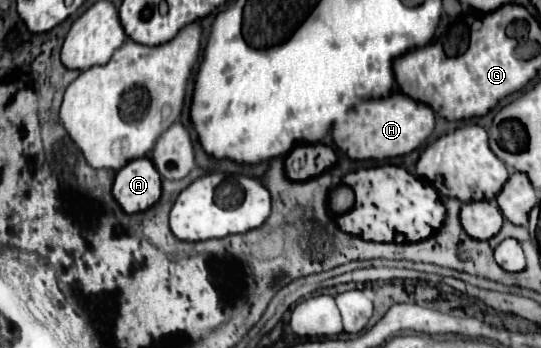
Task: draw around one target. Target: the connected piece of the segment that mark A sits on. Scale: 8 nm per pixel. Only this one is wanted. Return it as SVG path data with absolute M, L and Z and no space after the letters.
M133 159L117 175L113 197L125 213L141 213L161 197L161 175L151 159Z

